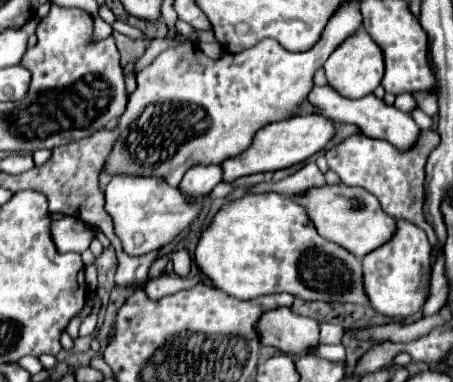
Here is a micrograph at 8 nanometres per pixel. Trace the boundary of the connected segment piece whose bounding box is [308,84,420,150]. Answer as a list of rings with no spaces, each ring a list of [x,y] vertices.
[[[314,86],[312,92],[308,94],[308,102],[318,108],[326,118],[334,120],[334,122],[340,122],[340,124],[356,124],[362,134],[370,136],[370,138],[382,138],[382,140],[388,140],[392,142],[396,148],[410,148],[416,140],[418,140],[418,134],[420,134],[420,128],[416,126],[416,122],[412,120],[410,114],[398,110],[396,106],[388,106],[384,104],[384,100],[376,98],[374,94],[368,94],[368,96],[362,96],[358,100],[350,100],[342,94],[338,94],[332,86]]]

